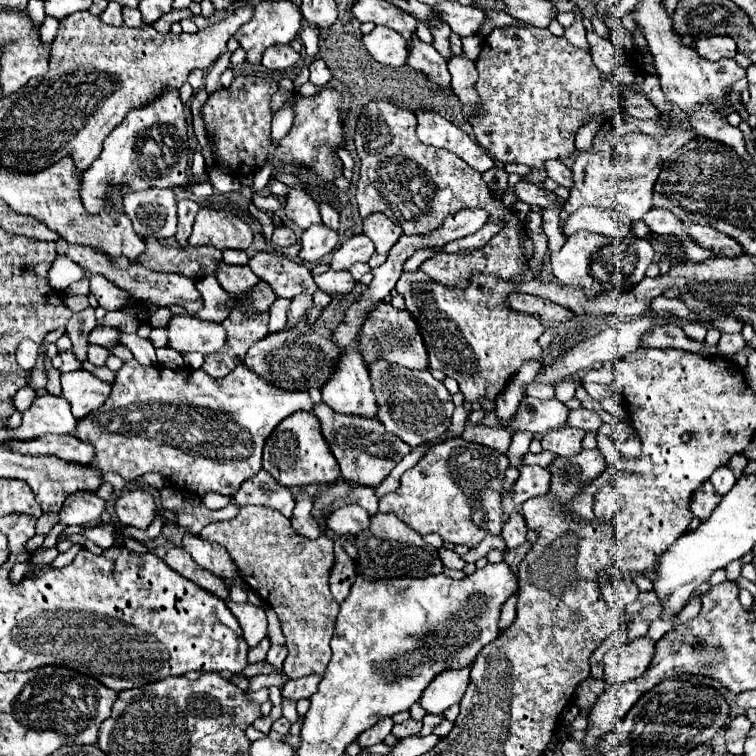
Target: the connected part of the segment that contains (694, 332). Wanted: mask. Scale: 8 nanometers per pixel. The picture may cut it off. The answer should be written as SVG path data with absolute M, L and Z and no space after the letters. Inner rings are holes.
M687 322L685 326L683 326L683 330L685 330L685 334L689 336L689 338L695 338L695 340L703 340L705 338L705 332L707 332L707 328L703 326L703 324L693 324L693 322Z

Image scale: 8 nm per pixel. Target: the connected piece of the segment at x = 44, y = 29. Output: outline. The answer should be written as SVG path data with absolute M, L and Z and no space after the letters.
M45 16L45 20L43 20L43 26L41 26L41 36L43 36L43 42L47 44L47 48L49 48L51 38L55 38L57 24L59 24L59 20L57 20L57 18L53 18L53 16Z

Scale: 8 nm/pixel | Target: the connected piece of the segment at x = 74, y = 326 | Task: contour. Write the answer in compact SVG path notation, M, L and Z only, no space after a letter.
M91 308L83 310L83 312L75 312L75 316L67 324L67 334L73 342L73 352L77 354L79 362L83 362L87 356L87 334L91 332L91 328L95 324L97 324L95 310L91 310Z

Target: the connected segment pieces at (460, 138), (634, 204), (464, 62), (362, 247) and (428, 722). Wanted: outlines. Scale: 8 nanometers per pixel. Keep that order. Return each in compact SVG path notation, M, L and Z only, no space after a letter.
M417 112L417 136L423 144L445 148L453 154L457 154L461 160L465 160L471 168L485 172L495 166L493 158L487 154L487 150L473 142L461 128L447 122L435 112Z
M607 118L593 140L593 150L577 152L571 166L575 174L575 184L565 208L597 206L597 208L617 208L631 220L641 220L653 204L653 184L661 172L661 166L695 134L681 128L663 128L655 122L643 120L617 120Z
M453 56L449 60L449 72L451 72L451 86L455 88L463 108L465 108L465 118L469 118L469 110L475 108L477 94L473 92L473 82L475 82L475 64L463 56Z
M359 234L349 238L339 246L339 250L333 254L333 270L349 270L355 262L369 262L369 258L375 254L375 246L371 244L371 238Z
M426 714L423 718L423 727L421 731L416 734L417 737L424 737L433 733L434 728L440 724L440 722L444 719L443 714L434 715L434 714Z

